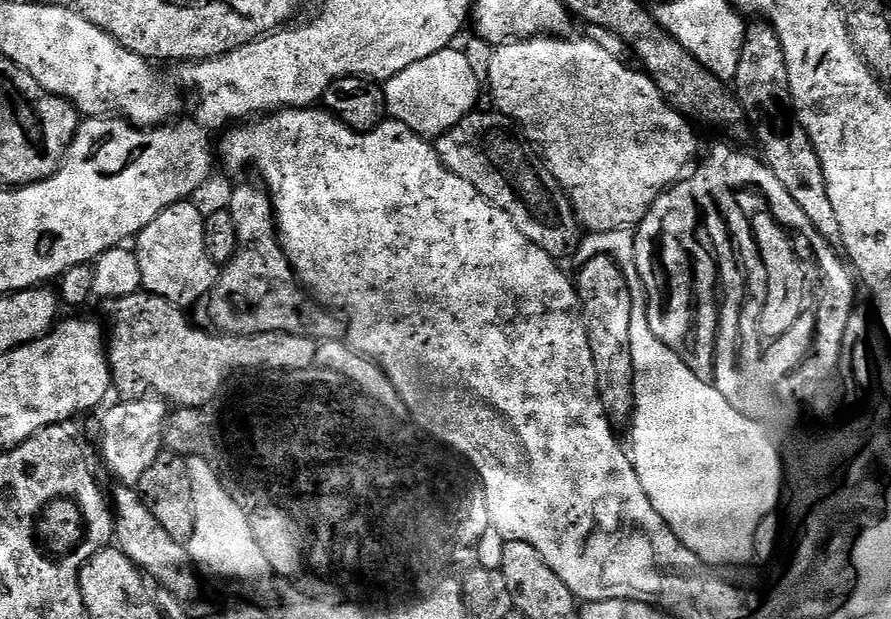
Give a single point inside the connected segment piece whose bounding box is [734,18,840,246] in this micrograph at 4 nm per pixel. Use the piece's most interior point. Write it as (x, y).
(762, 86)

